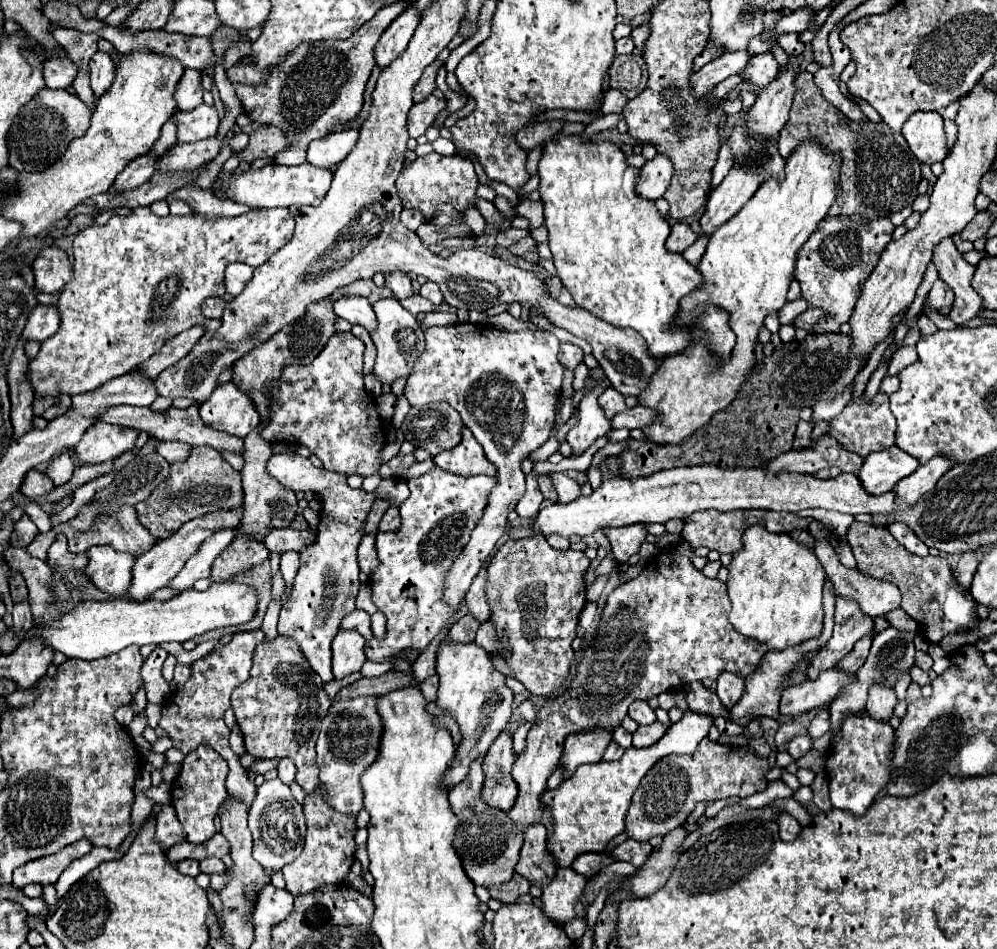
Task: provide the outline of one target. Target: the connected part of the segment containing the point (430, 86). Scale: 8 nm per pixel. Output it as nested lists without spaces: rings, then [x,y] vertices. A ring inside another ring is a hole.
[[[433,61],[433,65],[429,65],[425,71],[423,71],[423,77],[419,79],[419,83],[415,85],[413,89],[413,101],[419,103],[423,101],[427,95],[431,95],[431,91],[435,89],[435,77],[437,77],[437,71],[445,65],[445,61]]]

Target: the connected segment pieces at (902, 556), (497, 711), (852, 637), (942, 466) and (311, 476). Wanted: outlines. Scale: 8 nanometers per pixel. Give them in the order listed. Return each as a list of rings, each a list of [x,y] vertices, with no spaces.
[[[853,523],[847,529],[847,541],[857,559],[857,571],[875,579],[895,583],[901,591],[901,609],[923,623],[923,633],[929,643],[939,643],[947,633],[967,631],[971,621],[975,621],[977,603],[971,593],[959,587],[951,575],[951,567],[943,557],[917,557],[899,545],[885,527],[871,527],[865,523]]]
[[[443,639],[437,651],[437,675],[437,707],[449,713],[459,723],[461,733],[461,741],[455,745],[455,757],[451,761],[451,767],[447,767],[443,775],[443,787],[451,789],[467,777],[471,763],[483,757],[495,737],[505,729],[511,717],[513,691],[505,685],[503,675],[495,671],[489,663],[489,653],[475,643],[445,643]]]
[[[837,597],[835,605],[835,629],[829,643],[815,655],[811,667],[807,669],[809,679],[817,679],[817,675],[825,669],[835,667],[855,645],[857,639],[873,631],[873,619],[865,615],[857,601]]]
[[[935,455],[929,463],[921,465],[913,475],[909,475],[909,477],[901,479],[901,483],[897,483],[897,489],[895,489],[897,499],[899,499],[901,503],[905,503],[905,505],[915,505],[917,499],[919,499],[923,493],[931,491],[931,489],[937,485],[937,481],[939,481],[953,465],[957,465],[953,459],[949,459],[949,457],[945,457],[945,455]]]
[[[297,453],[271,455],[267,461],[267,473],[287,489],[293,485],[293,491],[311,491],[321,499],[321,523],[317,529],[317,541],[301,551],[301,567],[293,581],[291,597],[281,607],[277,631],[279,635],[291,637],[295,643],[299,643],[301,653],[313,671],[323,679],[323,683],[329,683],[333,679],[331,641],[339,631],[341,619],[355,609],[355,597],[359,593],[357,545],[363,539],[365,517],[377,499],[385,499],[393,507],[401,507],[401,503],[409,497],[407,481],[403,477],[383,479],[373,493],[367,493],[365,489],[351,489],[345,475],[317,469],[309,459]]]

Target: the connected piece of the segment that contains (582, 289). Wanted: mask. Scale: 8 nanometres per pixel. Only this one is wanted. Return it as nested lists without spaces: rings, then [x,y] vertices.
[[[569,135],[569,137],[561,137],[559,141],[549,141],[545,143],[543,147],[543,157],[539,161],[539,177],[541,177],[541,183],[539,183],[539,193],[541,193],[541,201],[545,205],[545,227],[549,229],[549,247],[551,247],[551,253],[553,253],[553,261],[555,261],[555,267],[557,267],[557,277],[563,281],[563,285],[569,289],[569,293],[573,295],[575,303],[587,311],[591,311],[595,317],[601,317],[603,321],[607,321],[609,325],[613,327],[621,327],[621,329],[633,329],[637,331],[649,345],[649,353],[655,357],[655,359],[663,359],[667,355],[675,355],[679,351],[685,351],[689,349],[691,345],[695,343],[703,343],[711,349],[711,355],[717,363],[727,363],[729,361],[729,355],[731,355],[731,349],[735,347],[735,335],[729,327],[729,313],[725,313],[721,307],[715,307],[715,305],[705,305],[703,307],[703,313],[691,323],[691,325],[679,325],[679,327],[673,327],[675,319],[677,319],[677,313],[681,311],[681,297],[685,295],[691,295],[693,291],[701,289],[703,287],[703,275],[697,271],[697,267],[693,267],[689,261],[685,261],[685,257],[681,253],[671,253],[665,249],[665,239],[669,237],[669,223],[665,217],[661,217],[655,209],[655,203],[653,201],[645,201],[641,199],[637,193],[635,193],[635,177],[639,175],[639,169],[633,169],[633,167],[627,167],[625,163],[625,153],[621,149],[617,149],[613,143],[591,143],[591,141],[581,141],[577,135]]]

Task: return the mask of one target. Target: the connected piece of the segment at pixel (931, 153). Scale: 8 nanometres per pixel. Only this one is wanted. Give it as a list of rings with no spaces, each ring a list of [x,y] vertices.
[[[937,111],[913,113],[903,125],[903,137],[909,143],[911,153],[927,165],[943,161],[949,153],[943,131],[943,119]]]

